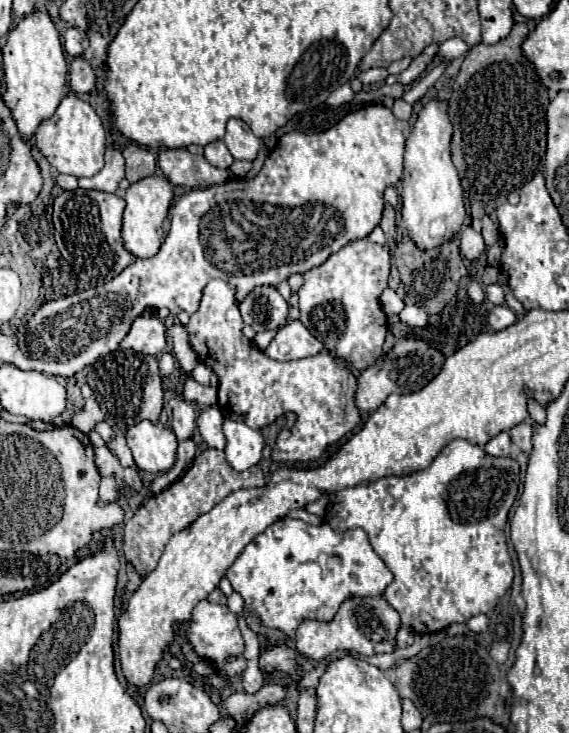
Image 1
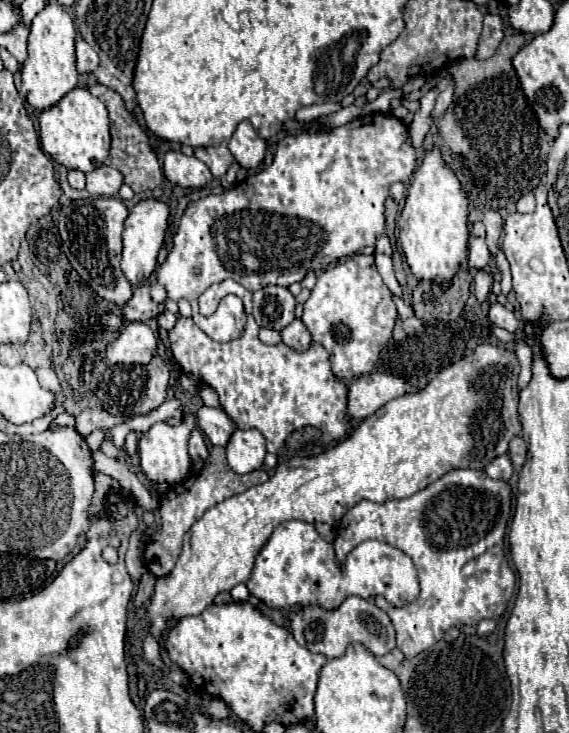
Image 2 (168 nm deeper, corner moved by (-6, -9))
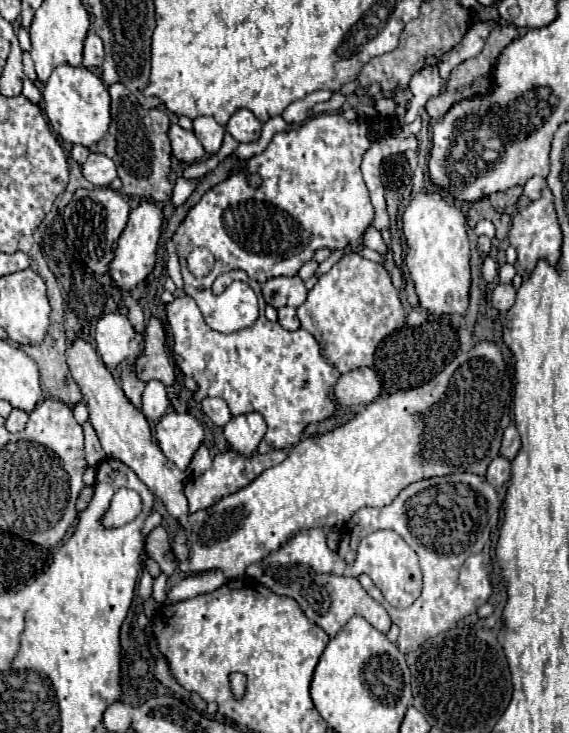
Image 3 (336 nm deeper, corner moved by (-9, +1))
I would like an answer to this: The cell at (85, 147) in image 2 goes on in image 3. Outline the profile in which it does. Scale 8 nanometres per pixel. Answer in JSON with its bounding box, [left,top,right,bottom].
[42,64,110,146]

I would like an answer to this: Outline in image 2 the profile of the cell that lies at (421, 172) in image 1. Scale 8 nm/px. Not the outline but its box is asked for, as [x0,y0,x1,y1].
[399,148,467,286]

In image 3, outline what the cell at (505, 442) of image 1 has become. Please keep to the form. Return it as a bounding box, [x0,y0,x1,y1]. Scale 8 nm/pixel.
[486,456,510,488]

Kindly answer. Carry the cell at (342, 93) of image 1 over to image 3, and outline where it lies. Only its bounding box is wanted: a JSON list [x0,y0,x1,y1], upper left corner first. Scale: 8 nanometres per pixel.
[282,92,332,124]

